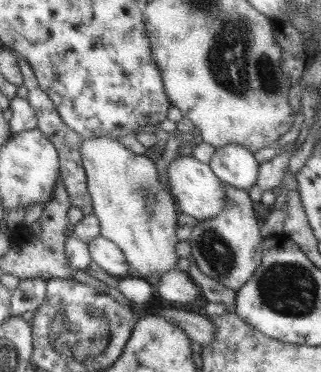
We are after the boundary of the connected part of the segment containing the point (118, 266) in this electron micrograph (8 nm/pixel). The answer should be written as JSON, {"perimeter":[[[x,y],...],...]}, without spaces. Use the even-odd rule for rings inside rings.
{"perimeter":[[[100,235],[87,243],[91,260],[96,262],[100,269],[116,278],[129,276],[130,267],[128,261],[122,250],[114,242]]]}

